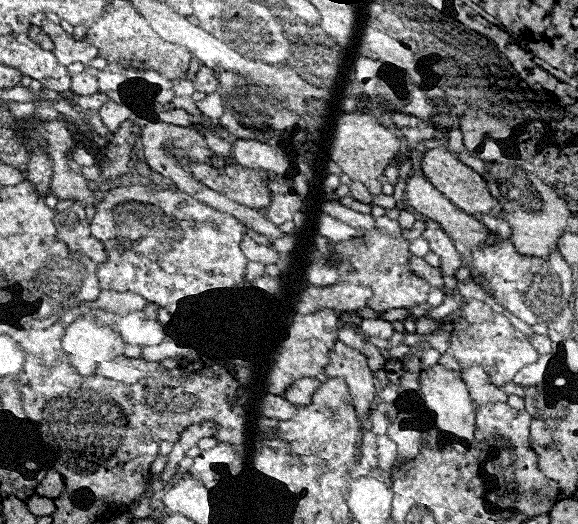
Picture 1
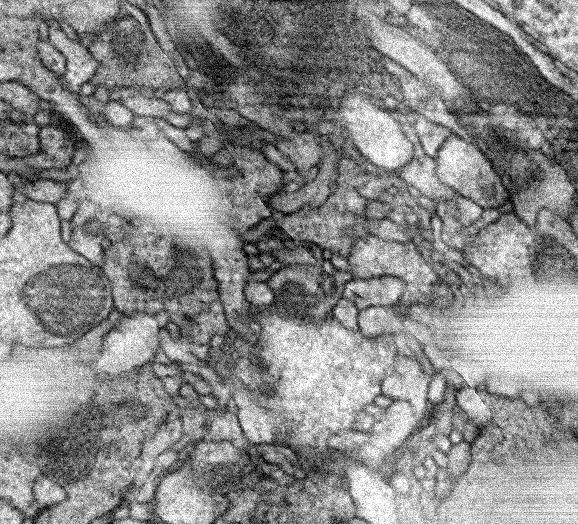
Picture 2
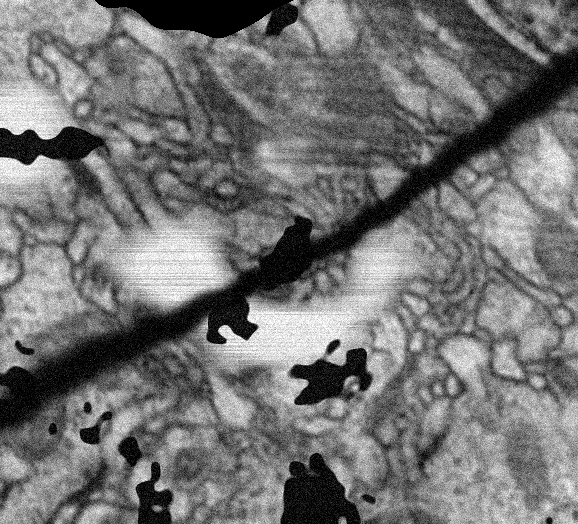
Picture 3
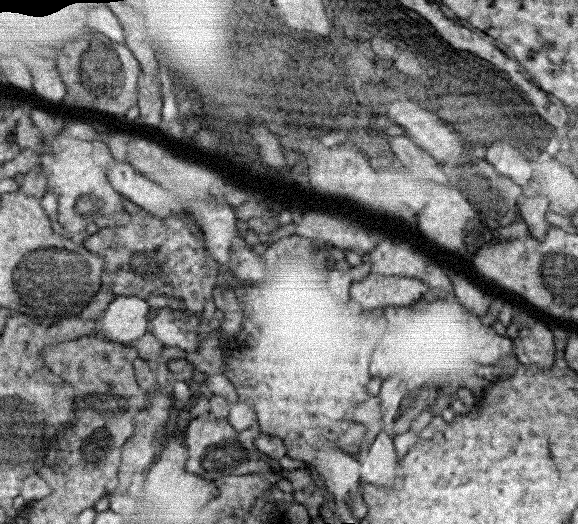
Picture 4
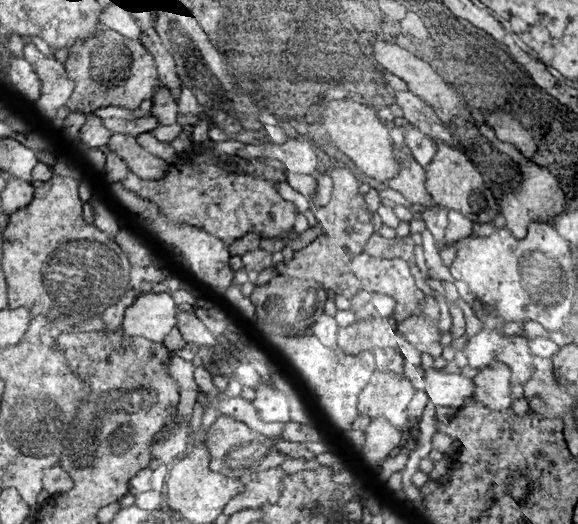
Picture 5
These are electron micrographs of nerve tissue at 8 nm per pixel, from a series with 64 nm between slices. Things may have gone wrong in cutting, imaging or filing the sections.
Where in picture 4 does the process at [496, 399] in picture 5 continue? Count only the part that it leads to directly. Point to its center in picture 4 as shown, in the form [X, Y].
[534, 345]

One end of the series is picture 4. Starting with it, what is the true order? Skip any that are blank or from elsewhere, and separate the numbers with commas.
4, 5, 2, 3, 1

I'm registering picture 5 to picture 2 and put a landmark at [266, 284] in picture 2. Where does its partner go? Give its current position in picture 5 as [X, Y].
[247, 300]

